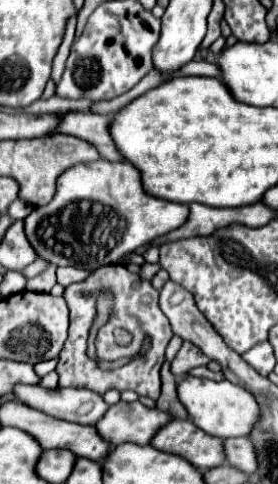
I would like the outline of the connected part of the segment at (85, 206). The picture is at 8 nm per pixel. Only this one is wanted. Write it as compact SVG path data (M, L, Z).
M99 159L93 163L77 163L63 171L57 179L57 195L45 207L35 207L23 223L37 257L55 267L71 265L95 271L101 265L119 263L125 253L181 227L187 215L189 209L185 205L147 195L133 165Z

